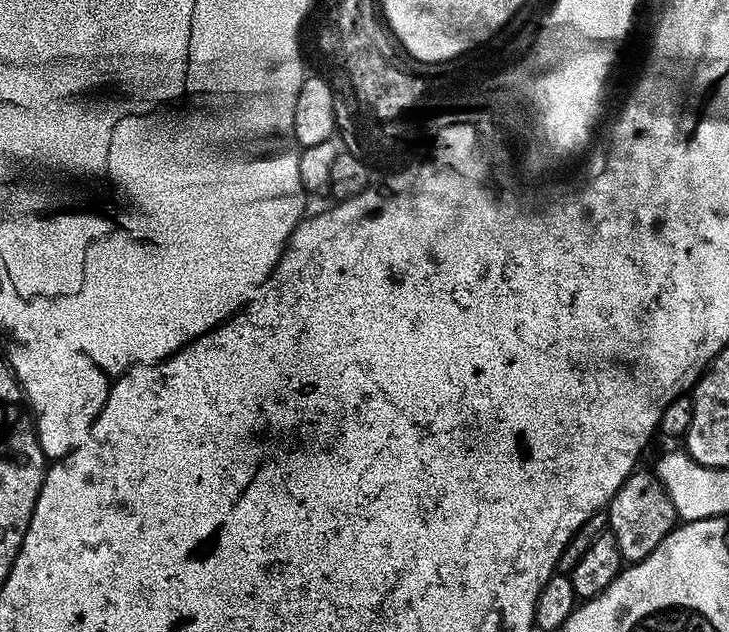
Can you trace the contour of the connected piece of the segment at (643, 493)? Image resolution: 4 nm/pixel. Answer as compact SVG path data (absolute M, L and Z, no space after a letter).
M633 471L628 481L616 491L614 498L608 503L606 515L607 531L618 542L618 550L625 561L645 560L649 554L677 527L678 517L666 490L651 471Z

